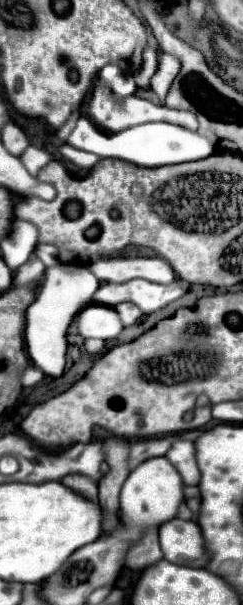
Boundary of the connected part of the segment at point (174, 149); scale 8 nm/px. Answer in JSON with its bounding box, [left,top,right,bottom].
[67,116,215,168]

